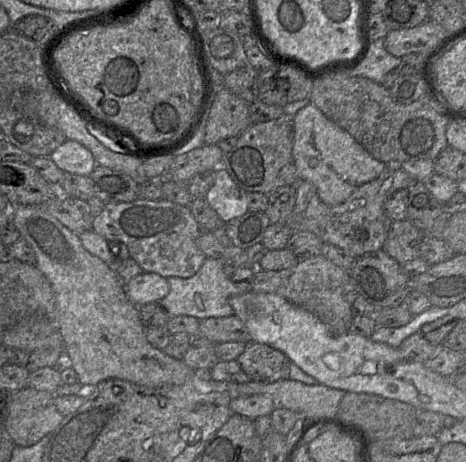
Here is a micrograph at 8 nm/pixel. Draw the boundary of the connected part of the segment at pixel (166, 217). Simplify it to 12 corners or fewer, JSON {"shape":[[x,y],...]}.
{"shape":[[106,203],[91,230],[143,272],[190,278],[207,258],[190,208]]}

